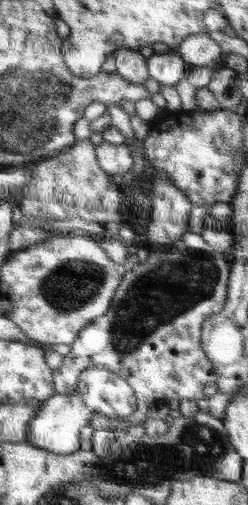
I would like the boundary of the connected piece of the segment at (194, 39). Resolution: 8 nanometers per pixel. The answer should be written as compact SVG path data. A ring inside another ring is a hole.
M208 33L189 35L175 50L179 57L197 67L211 66L221 55L221 48Z

